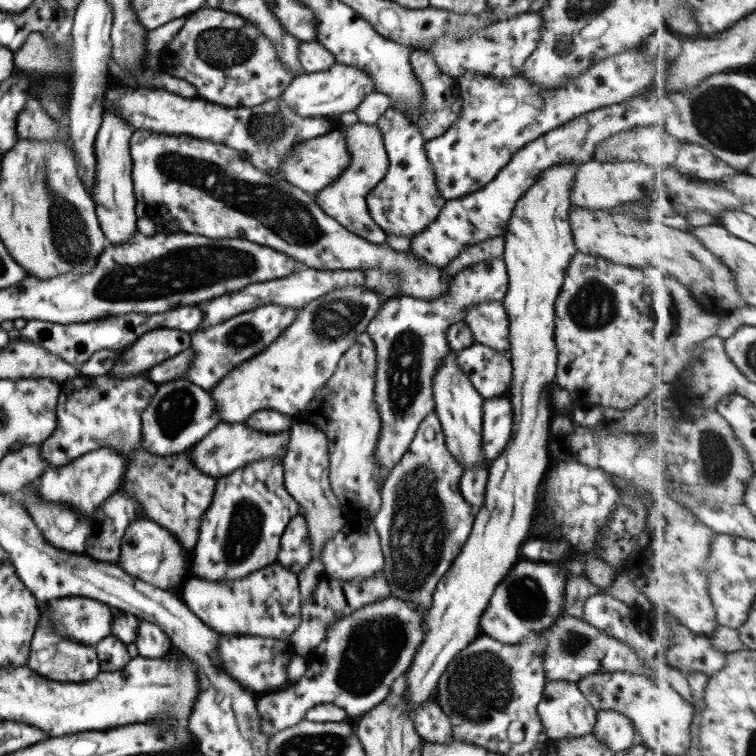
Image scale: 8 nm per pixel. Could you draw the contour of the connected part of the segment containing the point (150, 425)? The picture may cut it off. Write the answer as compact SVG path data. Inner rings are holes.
M186 379L162 382L157 387L141 417L141 448L146 453L160 457L184 453L222 422L209 390Z

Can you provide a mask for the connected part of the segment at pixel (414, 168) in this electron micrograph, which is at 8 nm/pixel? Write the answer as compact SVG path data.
M392 106L375 125L382 132L389 165L384 178L367 194L370 215L385 233L407 236L412 240L440 215L446 201L436 187L434 169L424 149L427 140L406 115Z

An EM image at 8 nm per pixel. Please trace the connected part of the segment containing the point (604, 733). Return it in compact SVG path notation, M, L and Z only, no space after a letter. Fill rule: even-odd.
M598 711L594 736L604 741L614 754L630 748L636 742L636 730L632 720L624 713Z

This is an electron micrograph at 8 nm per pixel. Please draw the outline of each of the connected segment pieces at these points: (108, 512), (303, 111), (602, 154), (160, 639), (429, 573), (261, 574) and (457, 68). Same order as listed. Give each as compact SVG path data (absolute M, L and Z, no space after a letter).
M119 486L103 505L96 509L85 554L96 561L118 563L124 533L132 522L140 518L147 518L144 507Z
M340 62L334 63L328 70L316 73L304 73L295 77L284 92L279 96L282 102L286 102L288 108L296 111L296 114L304 118L332 117L356 110L356 107L366 97L366 94L376 91L370 76L356 68L346 66Z
M665 126L634 127L599 142L593 158L603 163L636 161L666 166L674 164L677 151L678 141L666 131Z
M140 619L138 636L134 644L140 657L155 659L164 657L164 654L170 650L172 642L159 626Z
M432 412L419 424L407 453L381 485L382 506L372 522L382 546L382 573L391 594L414 601L424 609L424 616L432 607L432 593L438 581L450 571L477 515L459 490L464 471L448 451L438 415Z
M274 563L239 579L213 581L187 577L180 589L180 599L206 626L220 634L252 635L289 639L301 619L301 602L297 574Z
M538 13L520 14L519 16L492 23L482 29L464 33L462 37L448 31L438 37L432 46L420 45L415 49L427 49L441 72L457 80L464 72L477 72L499 80L513 78L522 73L526 59L538 47L539 35L542 34L542 22Z

